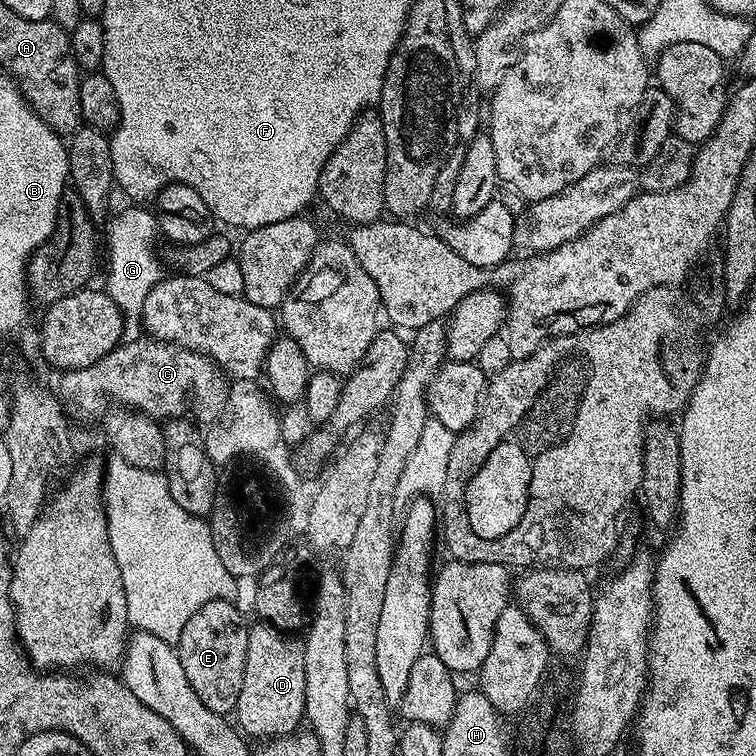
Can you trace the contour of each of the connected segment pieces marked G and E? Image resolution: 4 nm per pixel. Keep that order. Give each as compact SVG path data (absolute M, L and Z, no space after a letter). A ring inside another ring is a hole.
M128 204L128 207L118 211L110 220L108 230L108 274L106 276L106 285L104 290L119 308L119 312L123 316L122 339L123 343L136 341L141 339L143 333L142 306L145 305L147 294L154 286L163 279L164 267L156 258L156 236L158 240L158 225L155 213L146 206L140 204Z
M230 600L206 602L182 630L178 641L178 651L182 670L194 686L194 694L206 702L210 710L228 714L235 709L238 693L242 690L242 678L246 670L246 642L249 625L244 624L244 616Z

